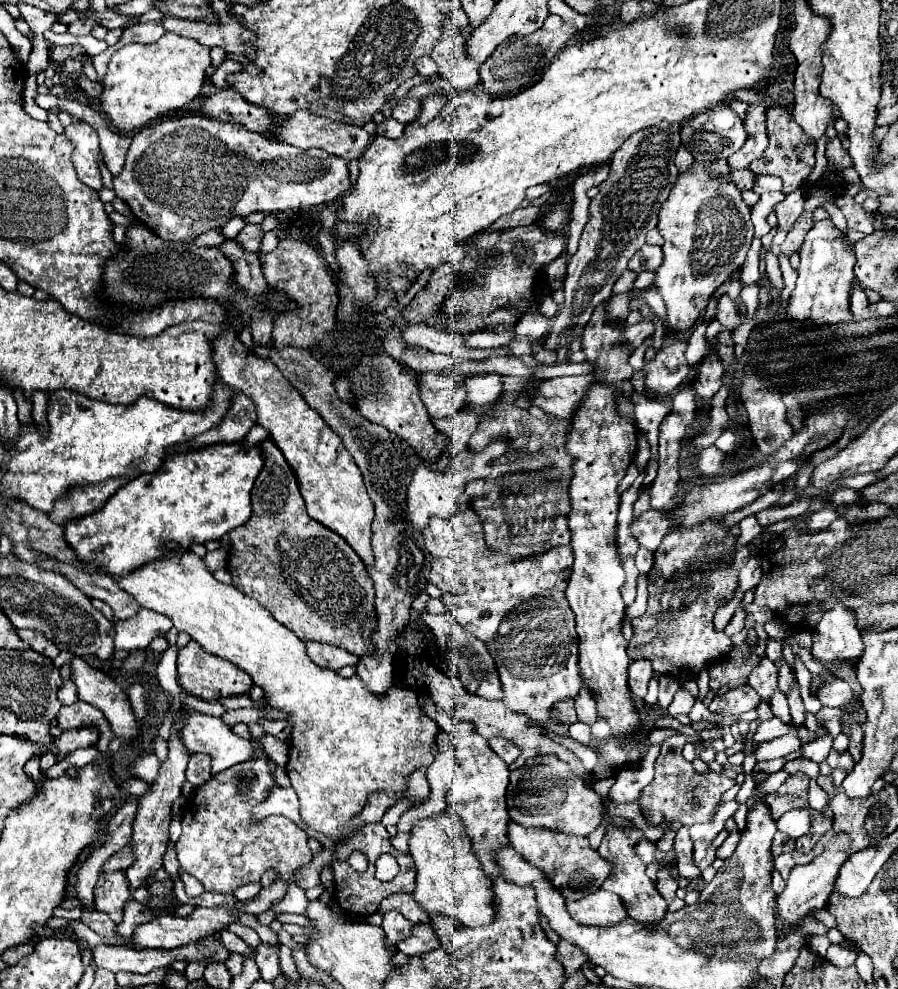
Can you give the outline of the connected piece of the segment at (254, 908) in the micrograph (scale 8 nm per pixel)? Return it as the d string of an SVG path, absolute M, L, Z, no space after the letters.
M276 880L270 888L262 888L262 892L254 898L254 900L248 900L248 902L240 902L238 908L242 908L244 912L248 914L262 914L264 910L268 910L272 904L280 902L284 898L284 882Z

